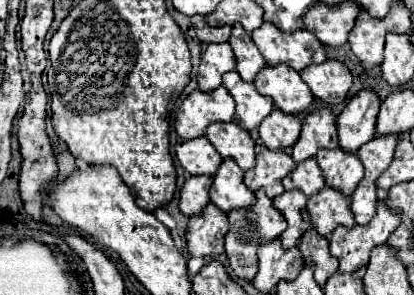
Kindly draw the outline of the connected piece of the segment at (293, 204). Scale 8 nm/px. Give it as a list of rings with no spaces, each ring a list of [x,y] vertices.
[[[285,191],[273,199],[275,209],[287,221],[287,229],[281,233],[281,245],[287,249],[295,247],[301,235],[311,227],[305,203],[307,203],[307,197],[305,193],[299,193],[299,191]]]

